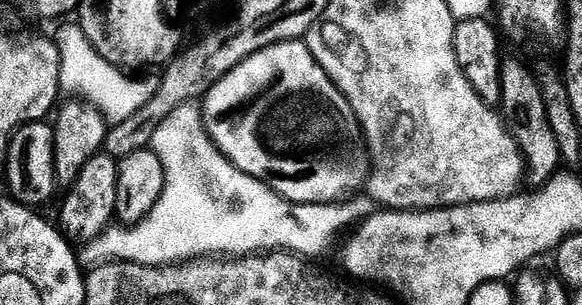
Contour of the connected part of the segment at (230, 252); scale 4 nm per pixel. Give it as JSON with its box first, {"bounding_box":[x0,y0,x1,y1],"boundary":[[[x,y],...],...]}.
{"bounding_box":[86,103,378,268],"boundary":[[[195,103],[180,104],[173,108],[172,113],[164,117],[158,127],[151,129],[150,135],[150,147],[158,154],[164,167],[162,194],[146,219],[139,220],[131,226],[109,226],[98,239],[87,245],[86,252],[89,258],[96,260],[92,262],[123,262],[163,268],[196,262],[201,258],[243,258],[274,252],[313,258],[312,256],[322,255],[343,228],[351,229],[359,225],[361,220],[375,216],[378,211],[376,201],[362,194],[353,195],[349,204],[295,204],[282,198],[261,180],[254,180],[244,172],[237,171],[236,167],[217,151],[203,130],[202,118]]]}

